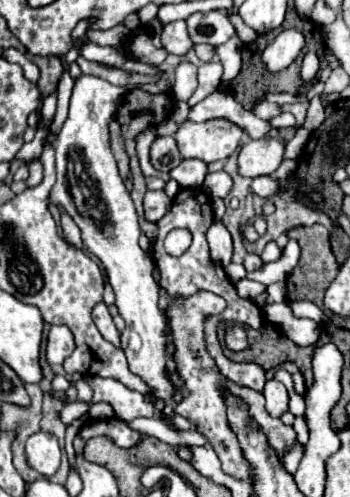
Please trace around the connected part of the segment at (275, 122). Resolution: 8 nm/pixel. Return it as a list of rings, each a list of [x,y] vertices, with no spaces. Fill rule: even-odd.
[[[214,91],[210,93],[204,101],[196,103],[190,113],[188,113],[188,121],[200,123],[200,121],[208,121],[208,119],[228,119],[236,125],[240,125],[252,139],[260,139],[268,133],[270,127],[294,127],[296,119],[292,113],[282,113],[274,117],[272,121],[262,121],[258,119],[252,111],[244,109],[228,91]]]

